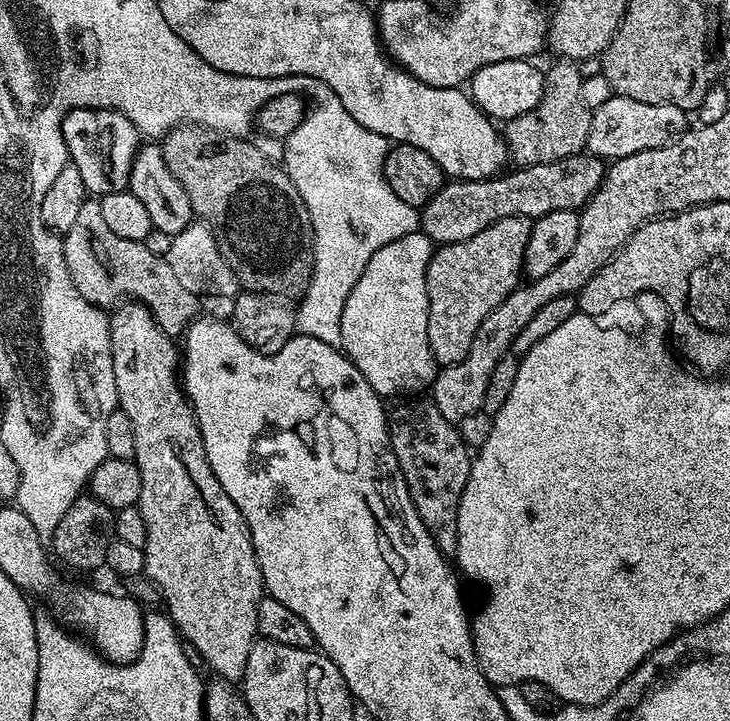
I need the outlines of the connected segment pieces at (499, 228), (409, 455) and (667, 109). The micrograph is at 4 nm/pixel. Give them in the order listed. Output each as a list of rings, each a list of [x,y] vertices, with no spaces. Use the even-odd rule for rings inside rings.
[[[526,216],[502,218],[486,230],[474,234],[474,238],[466,238],[457,244],[445,244],[435,251],[426,274],[426,290],[429,296],[429,328],[428,338],[430,350],[437,365],[447,366],[462,362],[474,342],[474,334],[478,334],[478,326],[486,322],[486,318],[522,283],[522,273],[526,268],[528,243],[532,237],[533,221]]]
[[[412,398],[409,404],[400,404],[396,409],[391,409],[388,417],[388,437],[392,443],[392,449],[394,454],[398,458],[398,466],[402,470],[402,474],[406,478],[406,486],[410,490],[410,498],[414,502],[414,506],[418,510],[418,518],[422,518],[422,522],[426,526],[426,530],[434,538],[434,542],[440,547],[441,552],[445,554],[455,553],[456,539],[458,538],[458,506],[462,502],[462,490],[466,490],[466,482],[468,481],[468,475],[472,469],[473,457],[470,455],[470,449],[465,444],[464,439],[460,437],[460,429],[451,420],[447,420],[442,414],[442,410],[438,410],[438,406],[432,403],[431,399],[424,398],[424,400],[414,400],[418,398]]]
[[[611,95],[602,106],[591,109],[587,151],[605,162],[621,160],[642,150],[661,148],[684,135],[689,117],[678,106],[634,102],[634,98]]]

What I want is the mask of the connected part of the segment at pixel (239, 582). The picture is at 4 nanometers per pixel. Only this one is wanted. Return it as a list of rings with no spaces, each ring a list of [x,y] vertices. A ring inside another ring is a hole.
[[[141,302],[131,303],[124,304],[116,313],[111,313],[108,321],[108,338],[110,340],[110,346],[112,347],[116,402],[119,411],[124,412],[126,418],[130,418],[130,422],[134,425],[134,446],[136,447],[136,459],[134,463],[140,471],[140,498],[138,507],[142,518],[146,522],[146,542],[143,546],[143,575],[147,576],[149,580],[152,580],[154,586],[160,592],[160,599],[163,607],[166,609],[166,615],[175,624],[176,631],[180,633],[181,637],[189,645],[192,643],[196,647],[197,653],[195,652],[195,655],[197,657],[200,655],[221,676],[217,676],[221,681],[229,682],[228,680],[236,680],[236,682],[240,682],[244,678],[246,658],[250,658],[250,650],[258,636],[256,631],[258,606],[260,605],[262,597],[265,595],[264,579],[262,578],[260,567],[254,554],[254,542],[250,538],[248,524],[242,518],[238,506],[234,506],[230,494],[226,494],[226,490],[222,490],[218,478],[214,478],[214,470],[210,466],[210,462],[206,456],[206,450],[204,449],[204,438],[200,432],[200,423],[196,420],[193,406],[190,403],[189,397],[186,395],[185,389],[182,387],[181,377],[179,375],[176,377],[176,352],[178,356],[178,348],[177,345],[176,348],[172,345],[175,344],[173,337],[169,336],[160,328],[158,321],[152,316],[152,309],[149,305]]]

